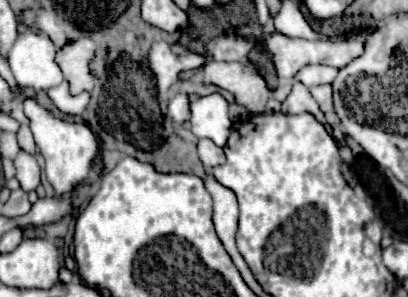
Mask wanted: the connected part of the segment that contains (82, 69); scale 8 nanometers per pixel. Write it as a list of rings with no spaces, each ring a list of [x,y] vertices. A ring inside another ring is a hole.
[[[72,36],[70,44],[58,50],[56,62],[60,64],[64,78],[70,82],[72,94],[78,94],[82,90],[92,90],[94,76],[90,74],[90,62],[96,52],[96,42],[92,38],[78,38]]]

